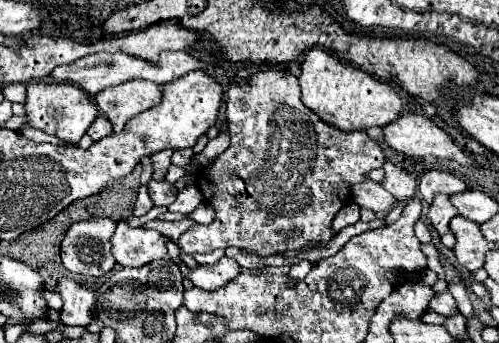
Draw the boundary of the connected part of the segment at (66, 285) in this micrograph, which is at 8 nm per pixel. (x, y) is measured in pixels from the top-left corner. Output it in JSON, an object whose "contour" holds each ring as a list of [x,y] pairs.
{"contour":[[[68,276],[58,278],[56,292],[62,296],[62,310],[60,320],[64,324],[76,324],[76,326],[88,326],[94,320],[92,306],[94,306],[94,290],[78,284],[76,280]]]}

